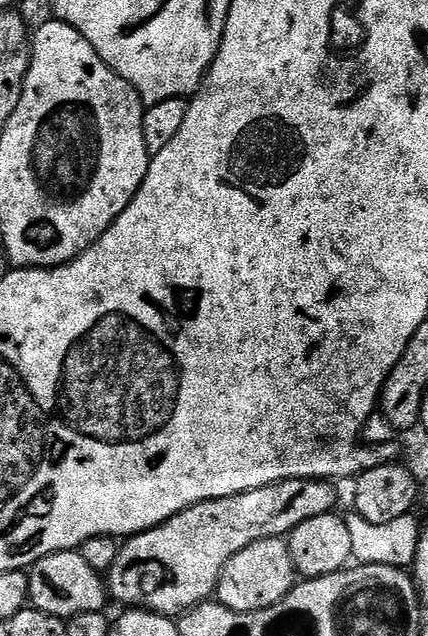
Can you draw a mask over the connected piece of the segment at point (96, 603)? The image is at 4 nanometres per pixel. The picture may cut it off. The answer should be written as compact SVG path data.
M77 550L48 554L46 558L28 567L29 601L32 609L47 612L56 618L69 619L79 612L102 612L107 603L107 582L104 577Z

